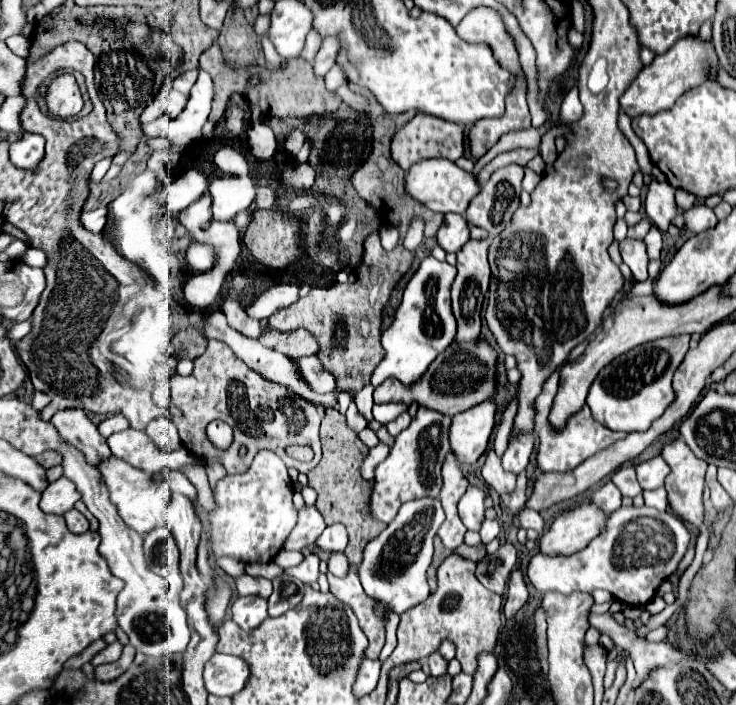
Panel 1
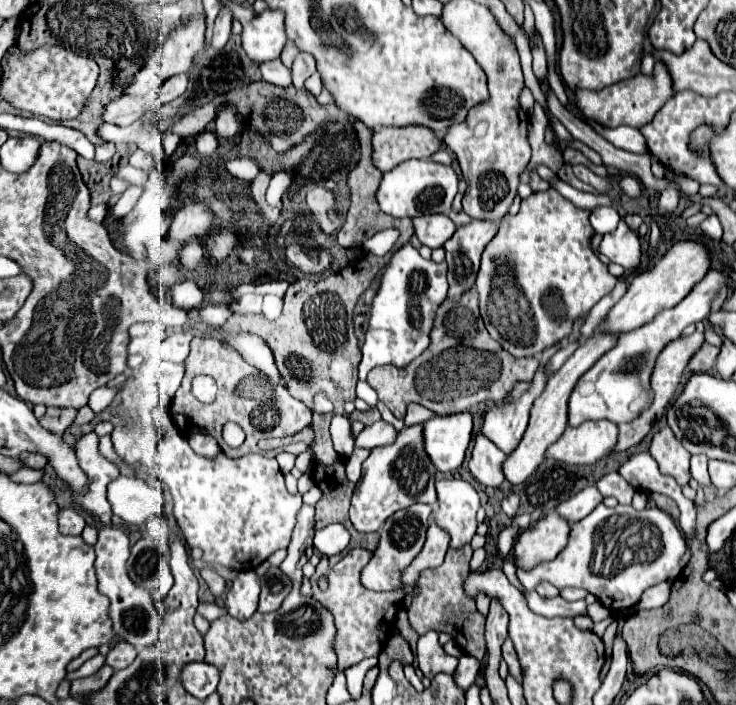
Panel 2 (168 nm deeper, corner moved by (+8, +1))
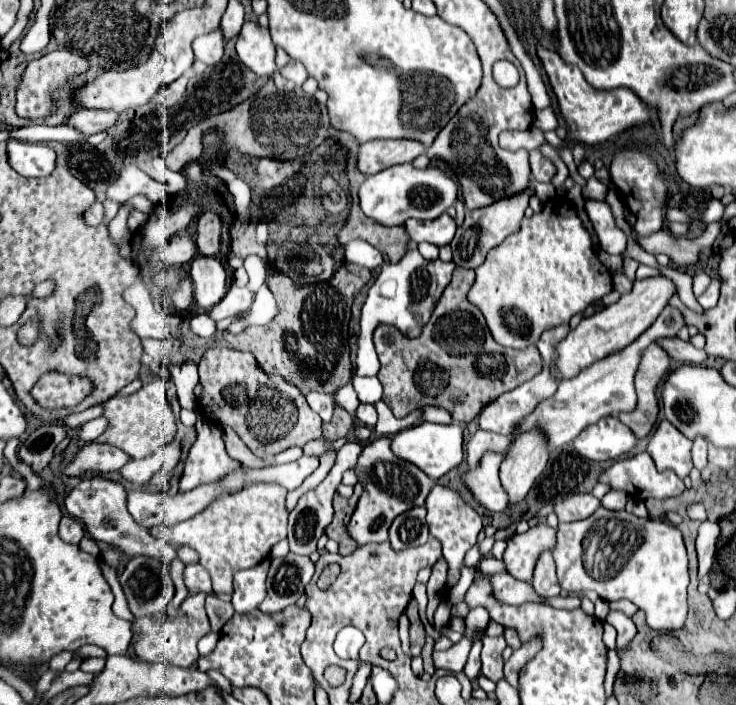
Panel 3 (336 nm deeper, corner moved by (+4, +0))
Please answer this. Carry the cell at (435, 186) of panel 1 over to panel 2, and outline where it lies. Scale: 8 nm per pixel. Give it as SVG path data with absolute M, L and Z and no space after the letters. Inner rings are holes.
M426 158L426 160L406 160L394 170L386 172L376 198L382 212L394 218L404 218L404 216L414 218L438 212L448 214L456 192L458 192L458 176L452 170L452 166L444 166Z

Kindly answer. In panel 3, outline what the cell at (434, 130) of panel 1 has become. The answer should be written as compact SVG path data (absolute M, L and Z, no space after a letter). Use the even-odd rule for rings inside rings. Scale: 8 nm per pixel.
M396 139L396 141L368 141L364 145L360 145L358 149L358 171L364 175L374 175L382 169L388 169L392 165L398 163L408 163L414 161L418 155L422 155L426 149L424 145L416 143L416 141L408 141L408 139Z

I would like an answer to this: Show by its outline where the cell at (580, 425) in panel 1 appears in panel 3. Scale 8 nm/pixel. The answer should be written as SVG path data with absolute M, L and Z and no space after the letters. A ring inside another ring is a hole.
M602 417L598 423L586 427L574 441L574 447L580 455L592 459L592 461L612 461L626 453L630 453L636 445L636 435L630 427L626 427L618 417Z

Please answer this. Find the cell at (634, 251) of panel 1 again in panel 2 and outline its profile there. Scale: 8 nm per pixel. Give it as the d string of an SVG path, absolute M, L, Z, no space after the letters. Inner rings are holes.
M620 220L614 232L604 234L600 242L600 252L608 256L612 262L624 266L624 270L628 272L634 272L640 266L640 258L642 258L640 238L634 230L628 228L624 220Z

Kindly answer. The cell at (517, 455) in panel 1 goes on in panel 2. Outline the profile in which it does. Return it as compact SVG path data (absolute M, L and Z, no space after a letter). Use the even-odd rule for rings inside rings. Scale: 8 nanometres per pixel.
M542 368L534 374L532 380L532 388L516 402L504 406L504 408L488 408L486 416L484 416L484 426L482 426L482 434L486 438L490 438L506 456L512 454L512 450L516 450L516 446L520 444L526 426L528 426L528 416L530 416L530 406L532 402L542 394L544 382L548 378L542 374Z

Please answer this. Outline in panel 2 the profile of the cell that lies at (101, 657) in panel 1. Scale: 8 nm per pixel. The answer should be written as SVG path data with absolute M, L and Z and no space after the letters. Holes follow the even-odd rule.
M98 654L98 656L94 656L94 658L90 658L88 662L84 662L78 670L74 670L74 672L70 672L68 676L66 676L66 680L76 680L76 678L84 678L84 676L92 676L102 664L104 664L104 656L102 654Z

